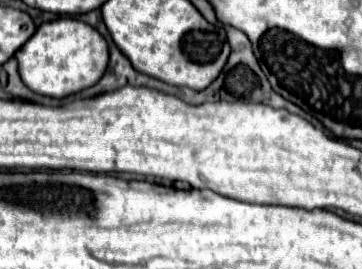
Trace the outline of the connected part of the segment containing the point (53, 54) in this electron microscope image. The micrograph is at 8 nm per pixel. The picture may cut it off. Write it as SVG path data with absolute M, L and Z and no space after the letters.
M58 18L44 22L36 34L16 52L20 76L24 84L42 96L66 98L94 86L108 66L108 44L104 36L90 24L76 18Z

